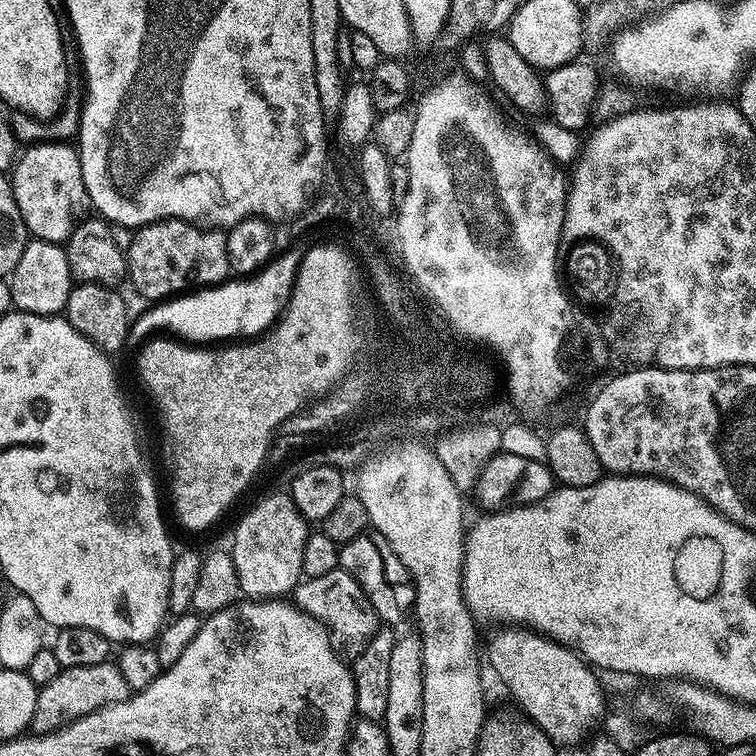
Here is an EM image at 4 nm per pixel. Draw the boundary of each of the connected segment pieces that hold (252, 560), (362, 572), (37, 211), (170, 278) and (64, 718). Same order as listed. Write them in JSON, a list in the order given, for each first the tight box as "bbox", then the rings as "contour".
[{"bbox":[230,495,309,600],"contour":[[[291,495],[262,497],[237,522],[230,545],[241,593],[250,600],[287,597],[302,579],[302,546],[309,531],[309,521],[294,506]]]},{"bbox":[340,531,416,626],"contour":[[[378,531],[363,532],[358,534],[358,538],[343,544],[340,549],[340,567],[351,574],[354,582],[358,582],[370,606],[385,625],[396,626],[407,612],[409,615],[410,609],[416,603],[416,589],[412,587],[412,576],[406,570],[406,566],[402,566],[398,554],[390,550],[390,542],[386,542],[386,538],[382,538]]]},{"bbox":[10,142,90,245],"contour":[[[36,142],[19,153],[10,179],[18,210],[29,233],[37,240],[63,245],[77,224],[85,219],[90,205],[82,182],[80,153],[68,142]]]},{"bbox":[126,220,230,302],"contour":[[[160,220],[156,224],[146,224],[133,234],[132,245],[126,251],[128,272],[132,284],[145,296],[148,302],[160,302],[189,290],[199,290],[205,286],[215,286],[227,281],[230,276],[228,266],[228,237],[223,231],[211,226],[201,226],[186,220]]]},{"bbox":[31,662,130,734],"contour":[[[105,662],[98,666],[74,666],[61,668],[58,678],[39,685],[38,702],[34,702],[34,718],[31,731],[36,734],[56,732],[65,728],[75,720],[97,712],[99,708],[107,708],[110,704],[121,704],[129,699],[130,689],[126,686],[126,678],[122,678],[119,663]]]}]

